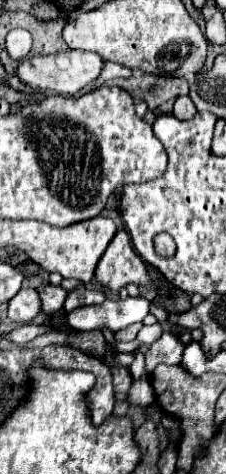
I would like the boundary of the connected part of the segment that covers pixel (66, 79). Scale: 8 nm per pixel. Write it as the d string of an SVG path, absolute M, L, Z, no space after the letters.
M64 50L64 52L56 52L56 54L32 56L32 58L20 60L20 64L16 68L16 76L20 78L22 84L26 84L32 90L50 90L50 92L56 92L62 96L74 96L80 92L80 88L84 88L86 84L90 84L92 80L98 78L102 66L104 66L102 58L94 52Z

